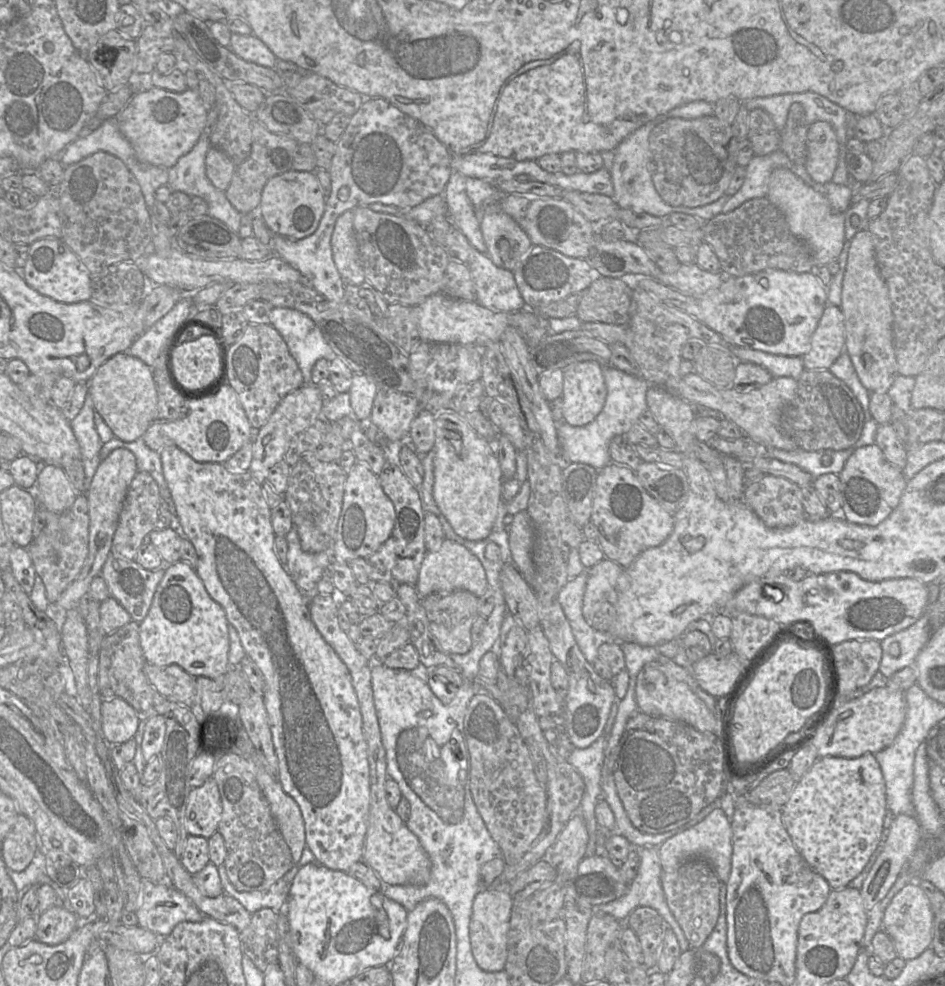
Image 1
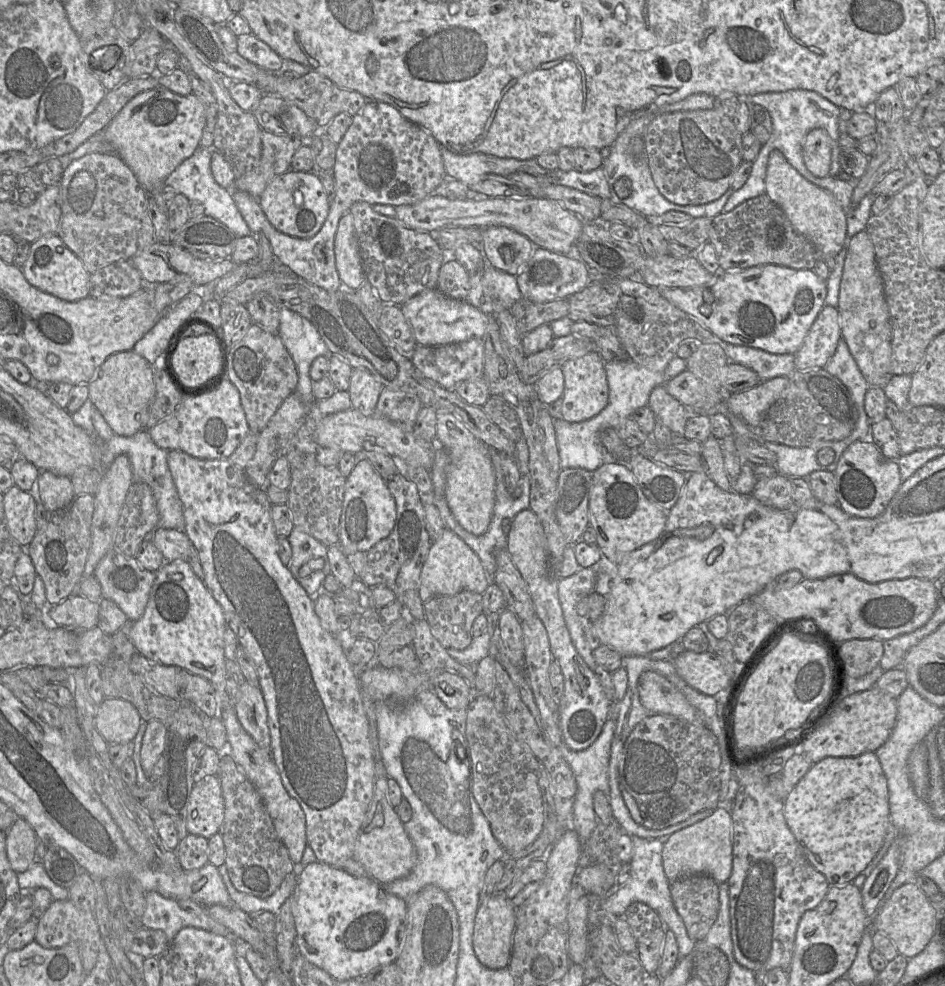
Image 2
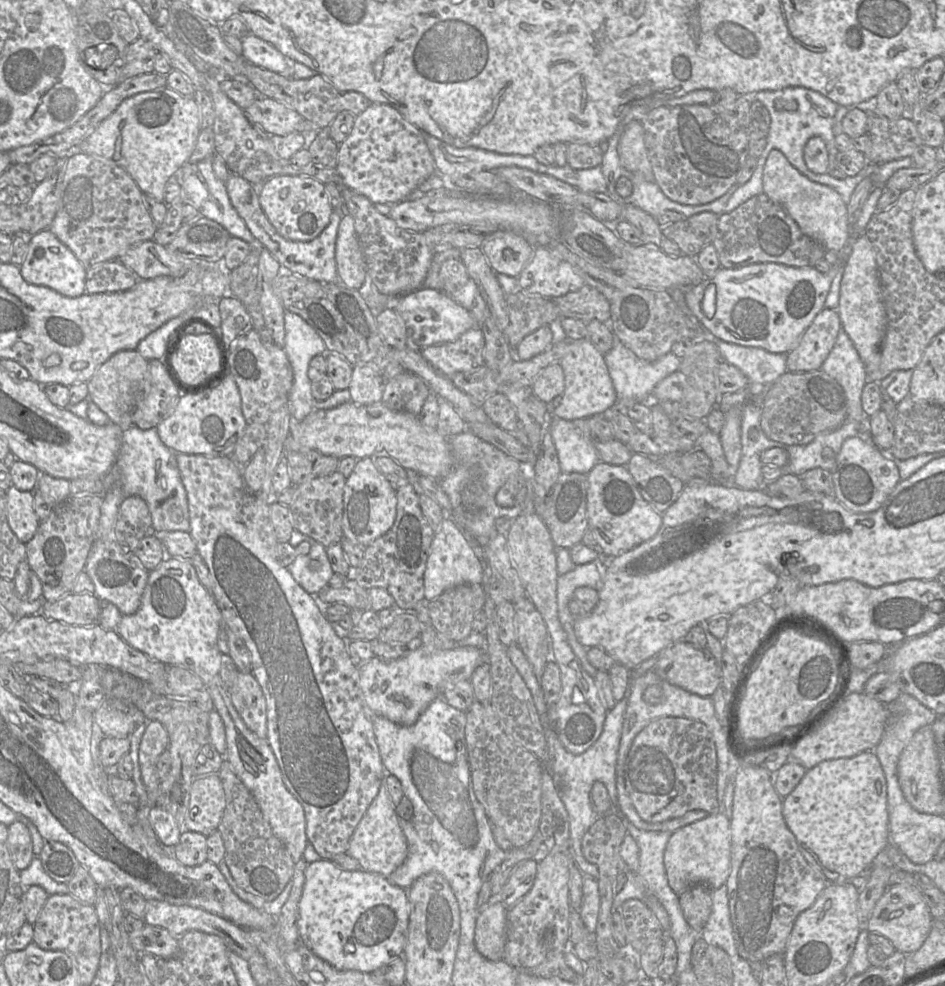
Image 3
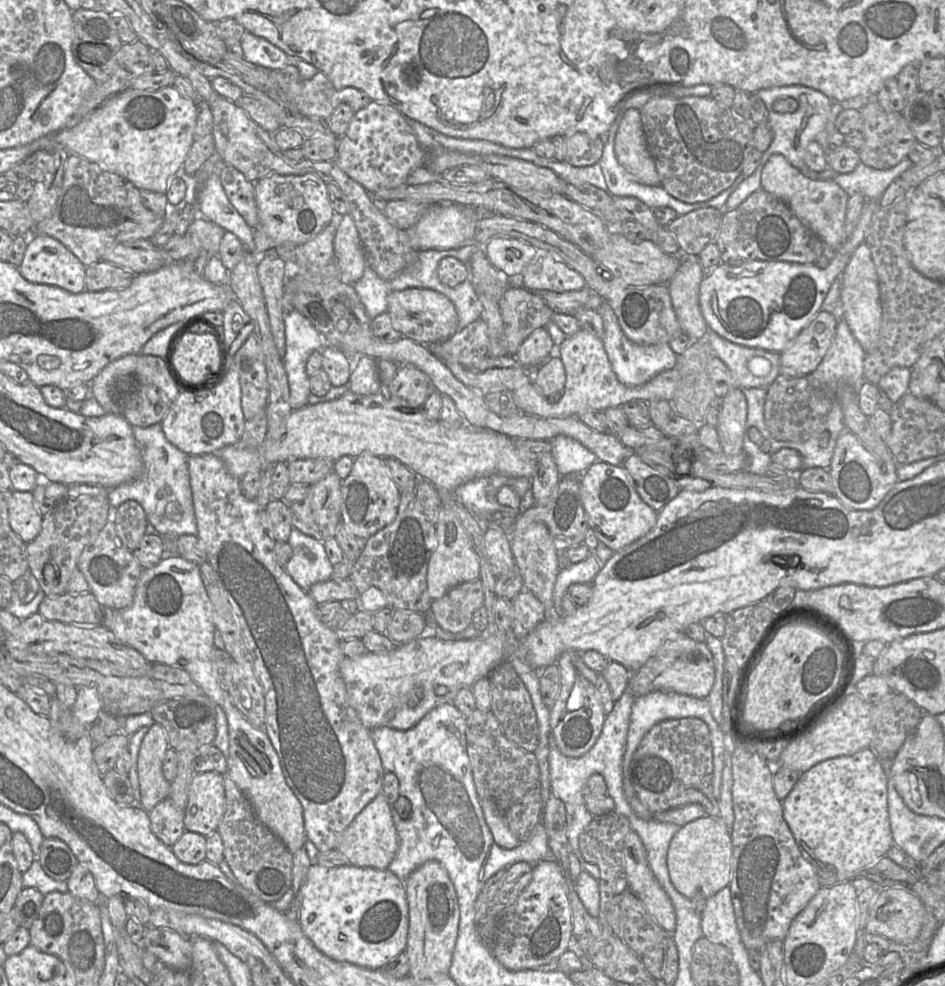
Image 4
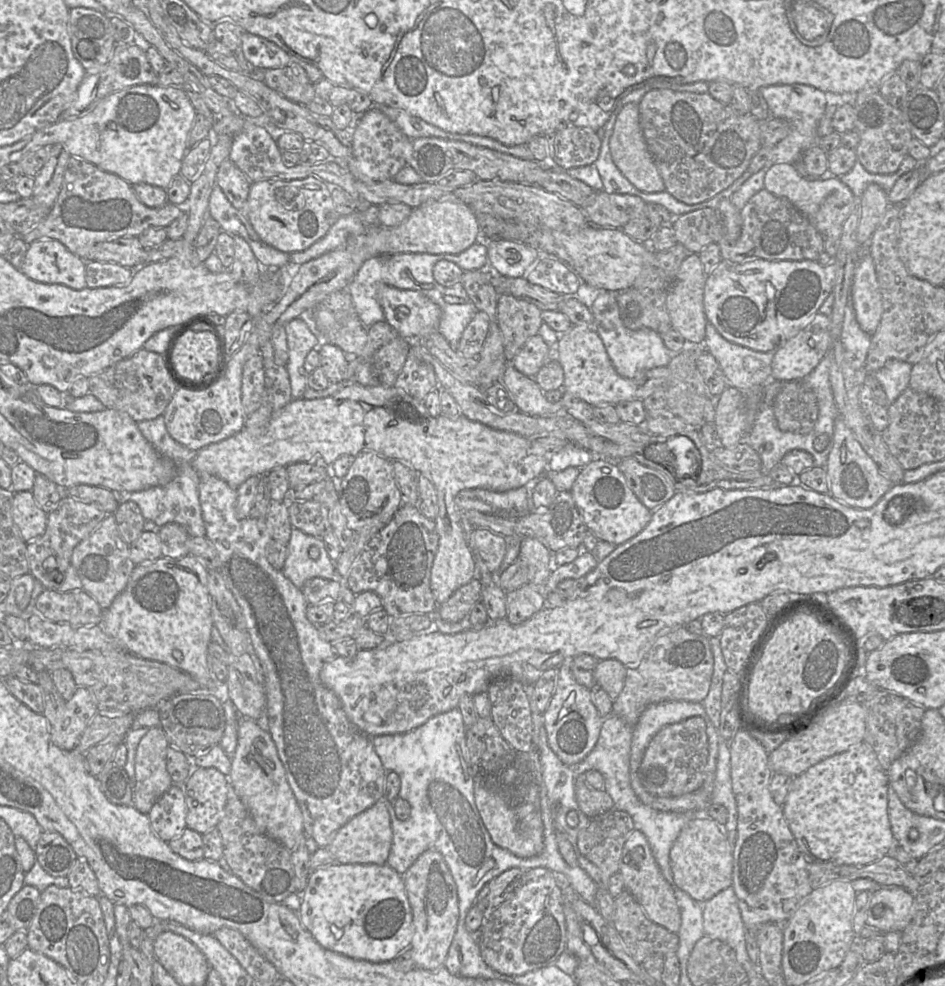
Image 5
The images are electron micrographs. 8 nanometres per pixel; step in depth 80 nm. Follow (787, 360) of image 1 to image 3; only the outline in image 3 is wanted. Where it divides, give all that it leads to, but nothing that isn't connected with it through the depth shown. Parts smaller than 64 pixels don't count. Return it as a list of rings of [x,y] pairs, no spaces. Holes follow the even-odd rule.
[[[715,339],[722,358],[739,368],[755,387],[765,387],[787,372],[787,353],[771,353],[759,347]]]

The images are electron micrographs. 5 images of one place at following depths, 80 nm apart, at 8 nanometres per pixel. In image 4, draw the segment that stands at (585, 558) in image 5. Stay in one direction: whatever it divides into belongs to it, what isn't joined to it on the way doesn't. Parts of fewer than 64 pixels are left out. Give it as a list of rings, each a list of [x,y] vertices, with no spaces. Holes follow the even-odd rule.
[[[591,552],[585,560],[569,564],[565,569],[561,569],[557,575],[553,591],[554,614],[563,615],[562,598],[567,594],[567,589],[571,584],[592,584],[601,568],[602,565],[594,553]]]

